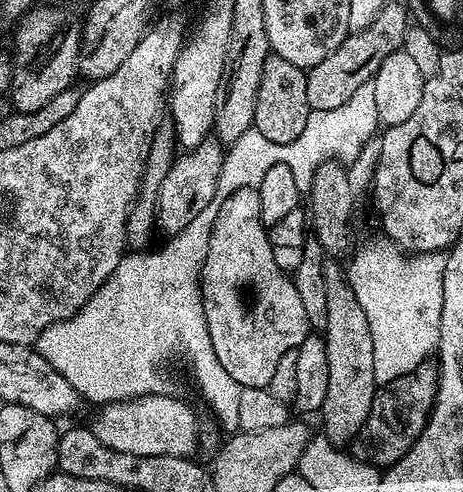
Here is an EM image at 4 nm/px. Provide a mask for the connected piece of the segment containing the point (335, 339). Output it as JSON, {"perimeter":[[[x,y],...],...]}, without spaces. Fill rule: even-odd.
{"perimeter":[[[325,263],[326,274],[326,326],[322,330],[324,345],[326,346],[326,358],[330,362],[330,383],[326,390],[326,402],[320,407],[318,419],[324,423],[322,434],[326,439],[337,446],[348,446],[357,439],[360,431],[364,429],[366,418],[372,409],[372,403],[378,391],[378,385],[374,376],[374,338],[370,338],[370,322],[366,322],[366,313],[362,311],[362,305],[354,294],[354,286],[350,286],[347,271],[339,268],[339,263]]]}

